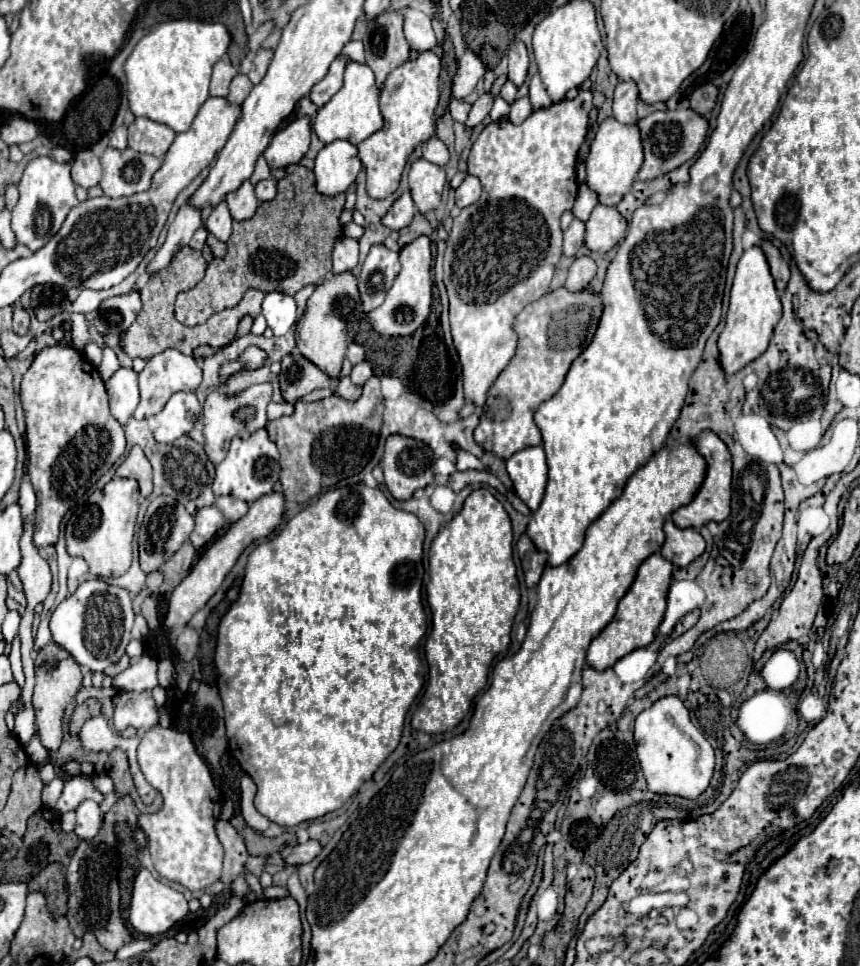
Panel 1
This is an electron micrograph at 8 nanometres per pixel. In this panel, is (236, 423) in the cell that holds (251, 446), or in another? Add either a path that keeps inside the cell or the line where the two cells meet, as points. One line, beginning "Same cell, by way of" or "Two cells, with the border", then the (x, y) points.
Two cells, with the border (215, 464), (221, 463), (225, 459), (234, 437), (242, 436), (245, 438), (245, 436), (250, 436), (254, 431), (266, 426)

